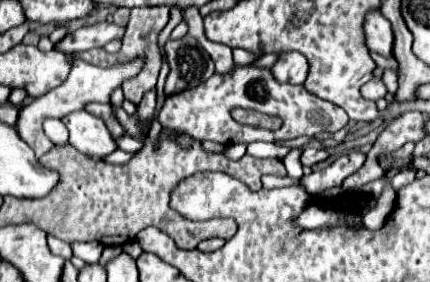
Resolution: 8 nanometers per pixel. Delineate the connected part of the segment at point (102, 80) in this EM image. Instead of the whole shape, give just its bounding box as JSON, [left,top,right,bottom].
[17,56,143,156]

